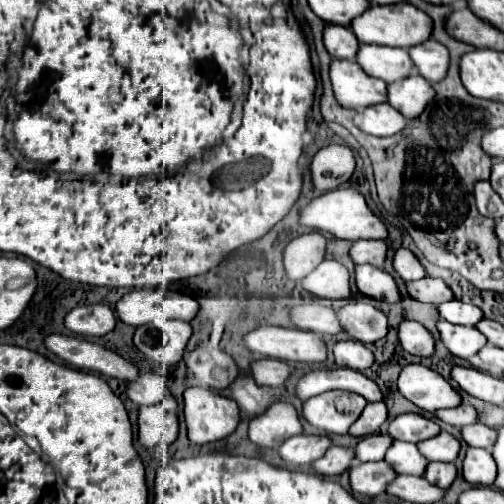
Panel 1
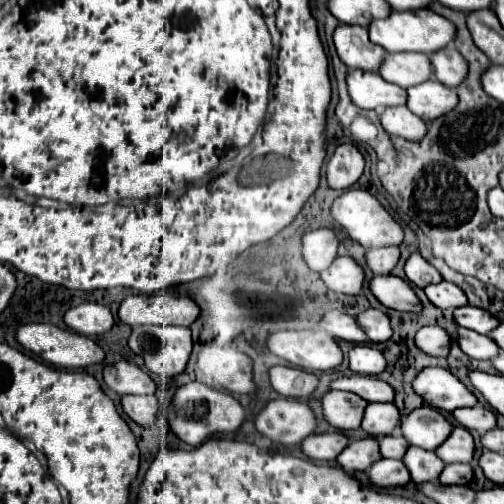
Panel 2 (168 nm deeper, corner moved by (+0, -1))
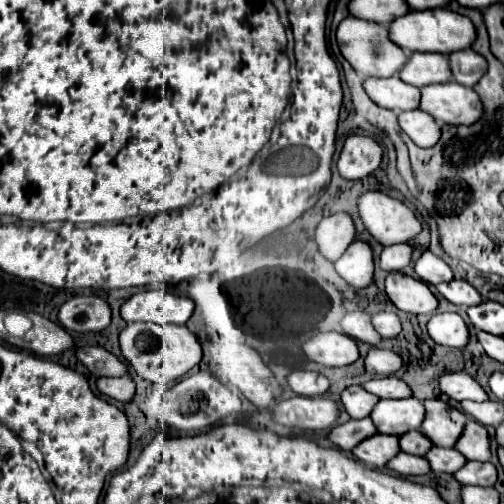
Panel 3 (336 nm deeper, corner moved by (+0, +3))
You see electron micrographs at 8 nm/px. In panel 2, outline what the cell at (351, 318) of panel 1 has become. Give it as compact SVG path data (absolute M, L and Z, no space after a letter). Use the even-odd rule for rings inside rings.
M370 307L362 313L358 313L356 323L360 325L360 329L364 329L364 333L368 335L368 341L372 341L372 343L384 343L384 341L388 341L388 337L392 337L390 319L386 313L382 313L378 309Z

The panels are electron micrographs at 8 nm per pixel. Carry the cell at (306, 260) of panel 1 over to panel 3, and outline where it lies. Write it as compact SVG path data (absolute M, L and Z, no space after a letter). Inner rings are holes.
M344 211L324 217L316 229L318 249L330 261L340 259L354 239L356 239L354 219Z

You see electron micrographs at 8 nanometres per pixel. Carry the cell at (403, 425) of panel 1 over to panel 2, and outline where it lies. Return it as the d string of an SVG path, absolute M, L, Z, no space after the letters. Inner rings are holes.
M420 407L402 419L400 431L410 445L434 451L448 437L452 425L438 413L438 409Z

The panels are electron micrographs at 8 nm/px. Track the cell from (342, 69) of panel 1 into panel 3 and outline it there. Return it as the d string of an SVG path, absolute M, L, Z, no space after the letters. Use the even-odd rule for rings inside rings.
M400 77L392 79L366 79L364 89L368 97L380 107L392 109L396 113L418 109L420 105L420 89L400 81Z

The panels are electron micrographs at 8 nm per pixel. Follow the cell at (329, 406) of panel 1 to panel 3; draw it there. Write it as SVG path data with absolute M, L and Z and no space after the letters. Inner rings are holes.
M354 385L354 387L348 387L344 389L342 393L342 403L346 407L346 411L350 413L352 419L364 419L372 413L372 409L376 407L380 399L372 393L368 393L364 387L360 385Z

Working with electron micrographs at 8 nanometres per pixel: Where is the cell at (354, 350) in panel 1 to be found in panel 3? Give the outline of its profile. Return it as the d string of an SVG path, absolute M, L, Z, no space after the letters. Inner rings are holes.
M372 347L364 359L364 365L366 365L366 371L372 373L372 375L380 375L380 377L386 377L386 375L392 375L400 369L402 365L402 359L400 355L396 355L394 351L386 351L386 349L378 349L378 347Z

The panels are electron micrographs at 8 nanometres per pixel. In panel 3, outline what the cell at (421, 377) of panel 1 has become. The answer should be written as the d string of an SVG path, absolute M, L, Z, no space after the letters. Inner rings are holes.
M448 373L440 377L440 387L448 397L456 401L464 401L464 399L488 401L488 393L468 373Z

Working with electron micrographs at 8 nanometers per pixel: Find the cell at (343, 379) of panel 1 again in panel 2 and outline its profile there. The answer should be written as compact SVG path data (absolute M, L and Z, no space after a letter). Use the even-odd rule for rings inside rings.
M350 375L350 377L338 377L330 383L330 389L342 389L358 393L366 401L392 401L394 393L392 387L376 377L364 377L364 375Z

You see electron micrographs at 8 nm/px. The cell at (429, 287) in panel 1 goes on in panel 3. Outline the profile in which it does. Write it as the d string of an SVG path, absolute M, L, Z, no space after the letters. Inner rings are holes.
M450 281L450 283L440 283L436 287L450 303L454 305L464 305L464 307L474 307L482 303L482 295L466 281Z

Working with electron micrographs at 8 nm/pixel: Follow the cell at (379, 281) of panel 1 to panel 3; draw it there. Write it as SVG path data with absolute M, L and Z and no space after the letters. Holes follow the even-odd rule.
M390 273L386 277L386 293L390 301L400 311L406 311L406 313L426 315L438 307L438 299L430 291L430 287L424 281L404 275L404 273Z

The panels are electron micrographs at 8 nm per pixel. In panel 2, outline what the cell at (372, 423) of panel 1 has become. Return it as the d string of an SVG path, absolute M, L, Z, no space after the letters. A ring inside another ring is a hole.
M368 403L362 429L372 437L384 437L396 431L400 425L400 413L392 403Z

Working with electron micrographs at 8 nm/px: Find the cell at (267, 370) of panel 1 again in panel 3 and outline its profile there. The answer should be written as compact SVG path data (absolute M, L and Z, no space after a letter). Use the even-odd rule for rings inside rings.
M292 371L288 385L298 395L324 395L330 387L328 379L314 371Z

